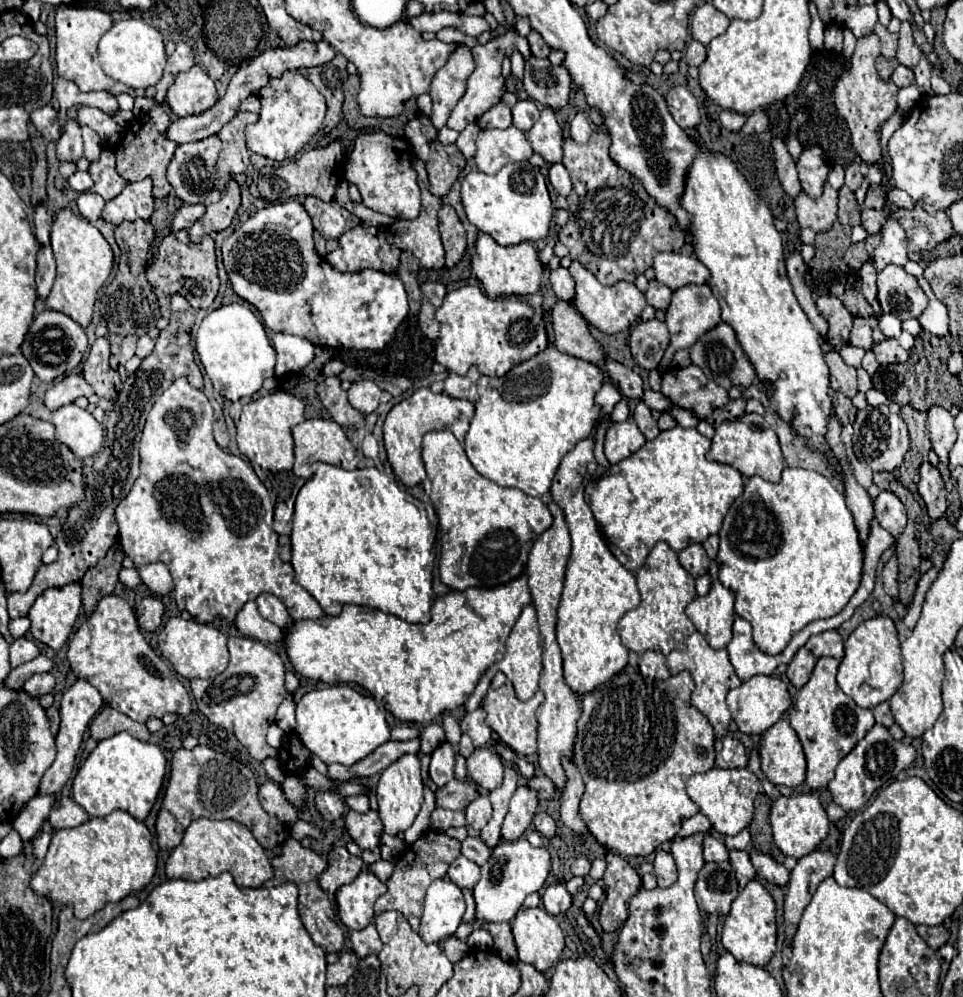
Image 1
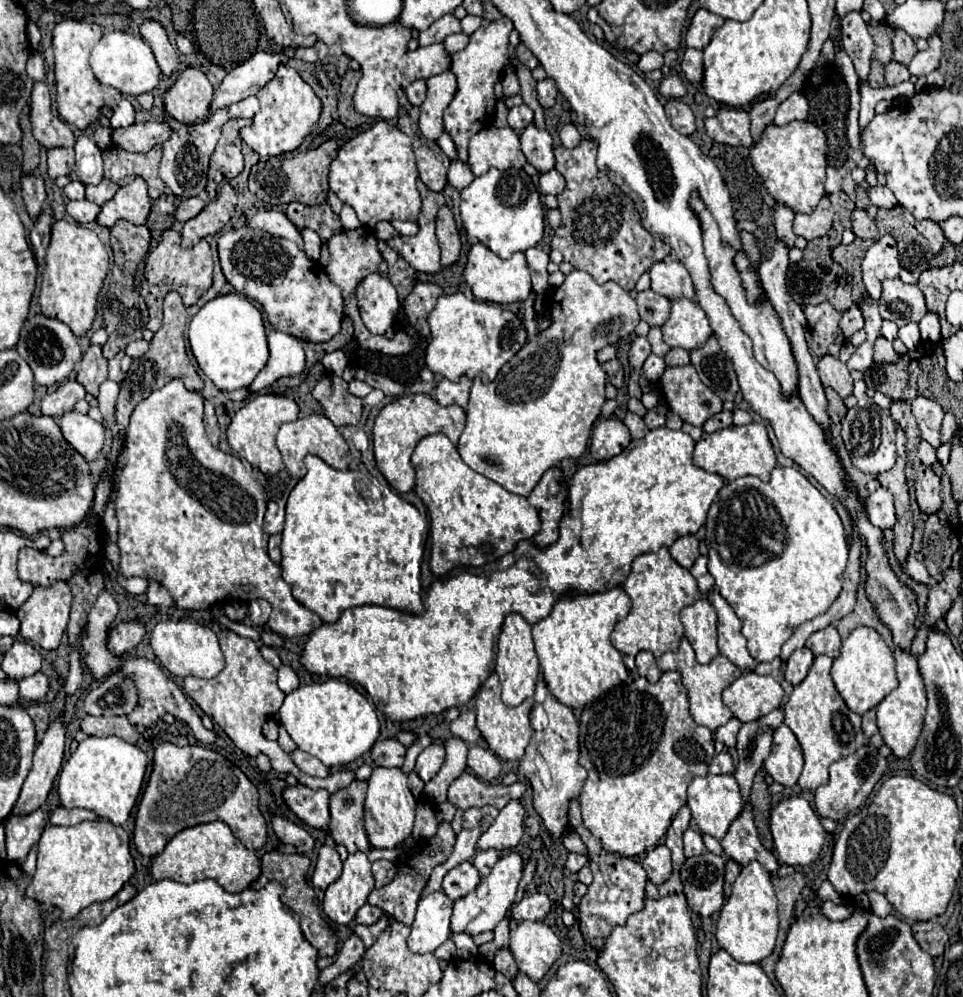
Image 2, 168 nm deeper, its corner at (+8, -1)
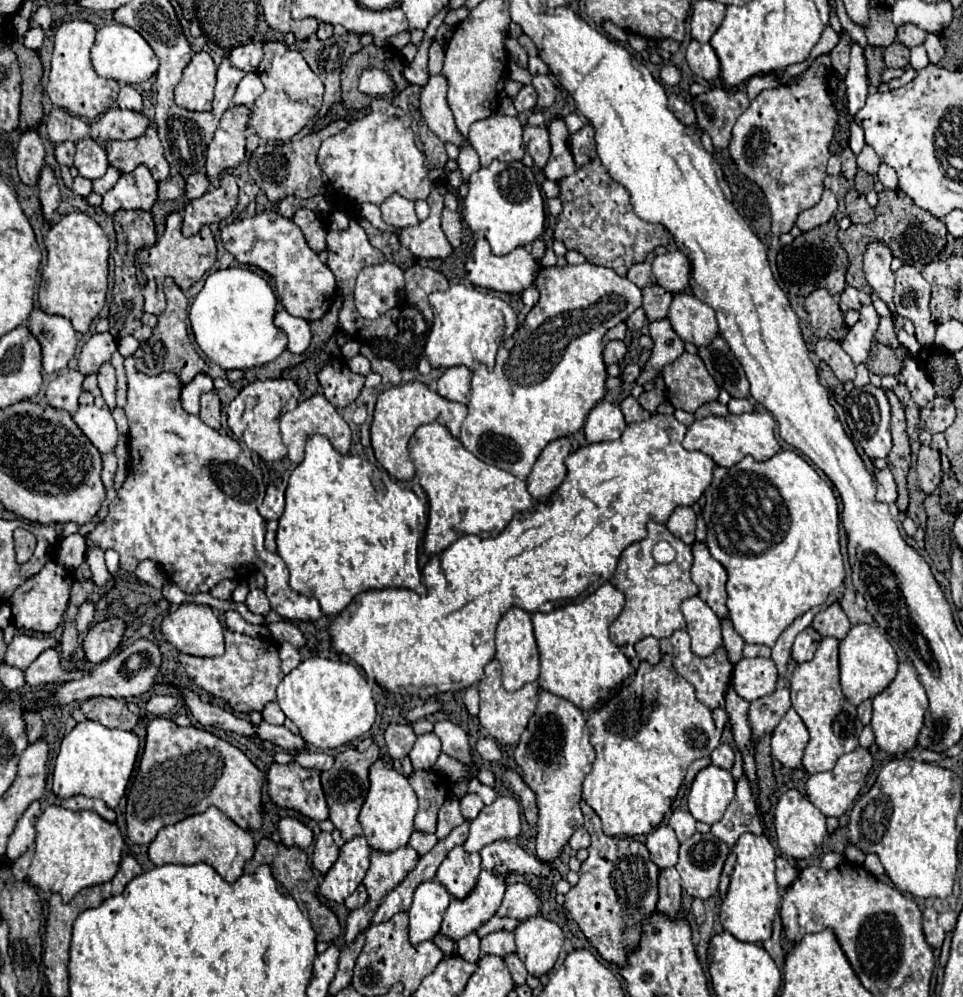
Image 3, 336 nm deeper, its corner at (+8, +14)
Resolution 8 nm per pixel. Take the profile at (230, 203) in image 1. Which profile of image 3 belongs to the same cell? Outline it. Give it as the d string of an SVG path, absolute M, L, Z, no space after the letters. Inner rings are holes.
M226 174L220 180L220 186L214 190L208 190L202 198L192 200L184 210L184 236L196 236L202 226L208 226L212 222L224 220L238 202L238 186L232 174Z

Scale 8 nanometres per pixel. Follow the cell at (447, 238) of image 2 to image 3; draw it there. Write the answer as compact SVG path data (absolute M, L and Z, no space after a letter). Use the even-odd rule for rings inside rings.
M452 192L446 194L444 212L442 212L442 230L448 238L448 242L458 248L462 242L462 216L458 212L458 200Z

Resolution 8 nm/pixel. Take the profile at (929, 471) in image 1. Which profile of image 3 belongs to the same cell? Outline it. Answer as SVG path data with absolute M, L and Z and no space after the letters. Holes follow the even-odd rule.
M922 446L916 462L918 484L924 494L932 494L940 484L940 454L930 446Z

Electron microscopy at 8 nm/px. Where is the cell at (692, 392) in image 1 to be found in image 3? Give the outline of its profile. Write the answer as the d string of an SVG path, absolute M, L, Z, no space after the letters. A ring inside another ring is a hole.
M684 352L676 364L664 368L662 378L666 382L668 402L674 408L696 412L702 404L718 398L718 384L708 374L700 356Z

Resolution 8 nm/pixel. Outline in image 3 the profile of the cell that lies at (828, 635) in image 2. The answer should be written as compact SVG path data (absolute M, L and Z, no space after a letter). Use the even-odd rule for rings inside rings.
M830 604L826 610L818 612L812 620L812 628L816 628L822 636L834 636L838 640L842 640L848 630L850 630L850 620L844 614L844 610L840 608L840 604Z

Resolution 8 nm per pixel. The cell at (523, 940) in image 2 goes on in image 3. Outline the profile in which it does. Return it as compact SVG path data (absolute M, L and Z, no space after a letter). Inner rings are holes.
M532 916L518 924L514 936L516 954L526 964L528 974L538 978L554 968L564 944L564 932L558 924L542 916Z

